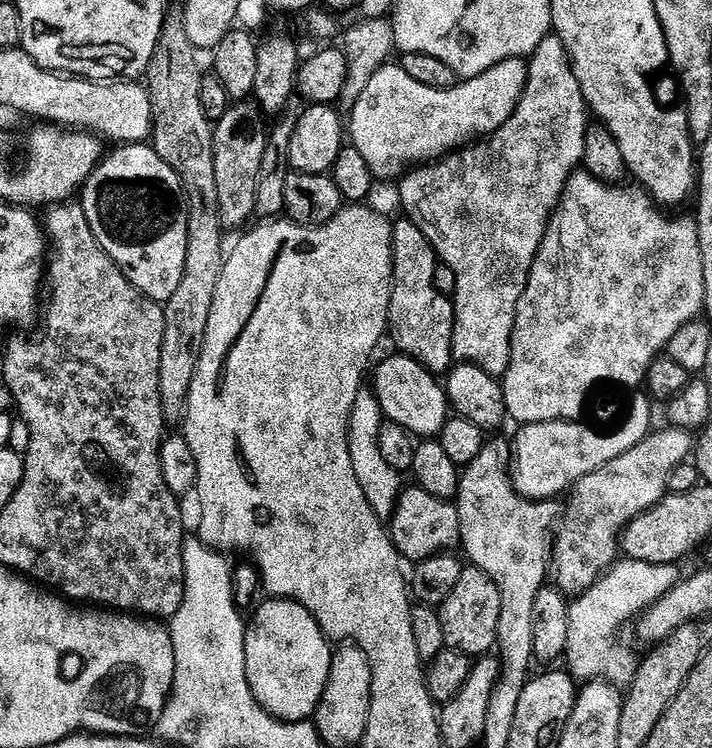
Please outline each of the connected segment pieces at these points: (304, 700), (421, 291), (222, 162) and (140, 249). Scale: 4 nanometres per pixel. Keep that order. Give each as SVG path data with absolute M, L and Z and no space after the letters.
M268 598L255 609L244 634L246 678L254 698L274 718L304 722L315 717L330 674L333 645L311 612L294 600Z
M401 218L392 224L392 297L390 298L390 310L388 311L388 327L390 329L390 340L397 344L399 351L410 359L417 360L426 371L433 374L444 374L453 367L454 357L452 355L452 343L454 342L454 326L456 325L456 310L451 299L448 300L436 289L436 264L438 268L438 257L432 248L432 243L422 234L422 230L412 220Z
M236 102L222 114L222 118L215 121L212 129L212 146L214 154L215 181L218 184L218 203L220 205L221 226L224 230L230 228L243 229L248 219L256 216L256 199L258 198L258 182L262 170L262 154L266 154L268 145L269 125L266 123L265 113L252 102Z
M141 142L125 144L103 157L82 189L86 222L106 254L126 274L134 287L151 300L167 302L182 282L187 254L188 199L178 174L167 165L152 146Z

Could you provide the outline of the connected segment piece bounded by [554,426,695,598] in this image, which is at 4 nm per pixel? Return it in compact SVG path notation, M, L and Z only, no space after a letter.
M664 426L661 432L659 430L649 432L642 442L638 442L638 446L626 450L626 454L618 454L614 462L606 462L606 466L586 474L586 478L582 478L574 485L576 494L572 498L572 509L569 512L567 509L554 545L554 582L561 592L575 598L581 596L587 588L595 587L596 581L617 563L618 543L624 527L635 516L642 515L664 499L672 471L685 463L694 449L695 437L689 429Z

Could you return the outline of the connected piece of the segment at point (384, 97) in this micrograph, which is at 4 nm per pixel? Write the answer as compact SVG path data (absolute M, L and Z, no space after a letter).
M523 59L502 62L445 92L414 82L403 66L392 67L378 69L350 108L351 147L362 154L378 180L399 179L407 168L439 161L477 137L494 134L516 113L528 81L528 64Z

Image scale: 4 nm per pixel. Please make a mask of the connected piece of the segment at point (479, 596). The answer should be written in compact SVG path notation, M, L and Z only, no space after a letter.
M466 566L462 570L462 578L450 590L450 598L439 605L442 634L445 648L453 648L463 656L479 658L489 655L497 647L498 617L502 615L502 594L498 594L498 586L490 582L482 570Z

